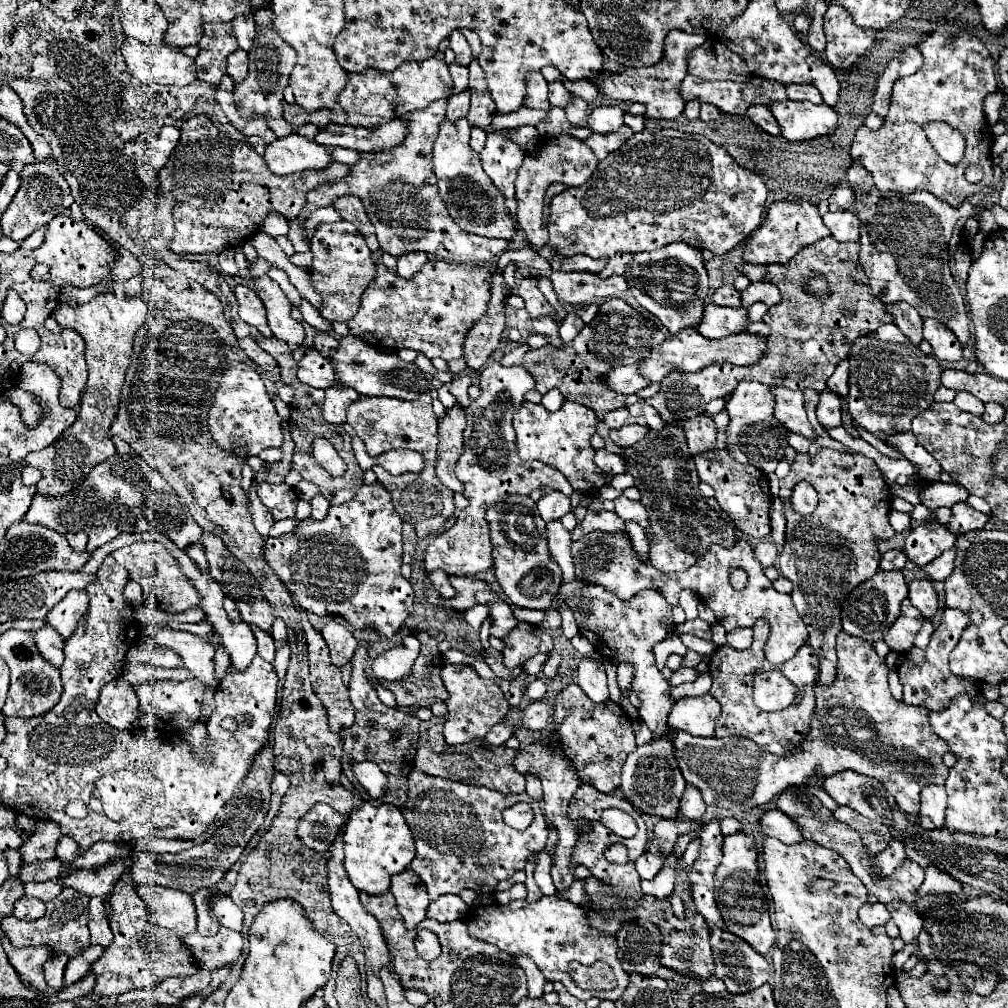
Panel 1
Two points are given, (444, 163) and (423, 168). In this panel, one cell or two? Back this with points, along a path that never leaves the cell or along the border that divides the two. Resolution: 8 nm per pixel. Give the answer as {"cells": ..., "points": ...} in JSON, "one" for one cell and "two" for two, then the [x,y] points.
{"cells":"two","points":[[438,135],[432,151],[432,161],[440,197],[446,204],[450,215]]}

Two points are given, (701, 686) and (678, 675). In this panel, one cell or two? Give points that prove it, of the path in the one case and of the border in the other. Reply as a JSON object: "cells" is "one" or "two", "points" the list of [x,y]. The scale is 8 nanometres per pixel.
{"cells":"two","points":[[670,685],[679,686],[679,684],[694,682],[700,676],[700,674]]}

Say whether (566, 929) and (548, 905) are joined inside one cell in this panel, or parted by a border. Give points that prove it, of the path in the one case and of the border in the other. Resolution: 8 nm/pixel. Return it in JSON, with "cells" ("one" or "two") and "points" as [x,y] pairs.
{"cells":"one","points":[[552,920]]}

